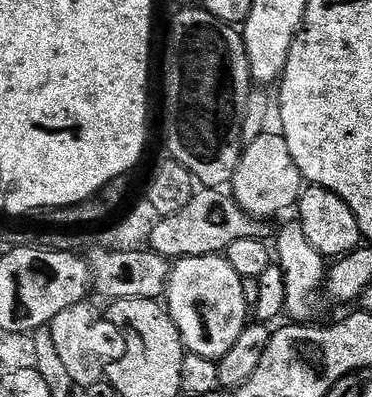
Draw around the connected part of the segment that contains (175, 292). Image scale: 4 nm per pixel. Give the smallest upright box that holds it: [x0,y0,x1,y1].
[165,254,249,339]

